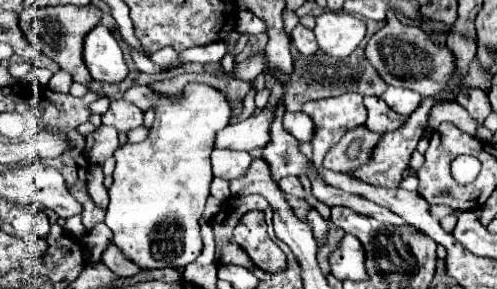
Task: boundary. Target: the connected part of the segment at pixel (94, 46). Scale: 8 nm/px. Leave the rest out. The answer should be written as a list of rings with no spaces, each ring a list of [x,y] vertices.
[[[94,27],[84,39],[84,61],[96,81],[120,83],[128,77],[128,67],[116,37],[104,27]]]

